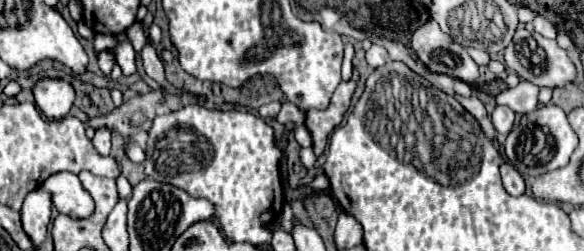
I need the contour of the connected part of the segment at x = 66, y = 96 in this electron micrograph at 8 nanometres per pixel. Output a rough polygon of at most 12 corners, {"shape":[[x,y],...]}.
{"shape":[[41,80],[33,88],[37,108],[49,120],[65,118],[73,86]]}

